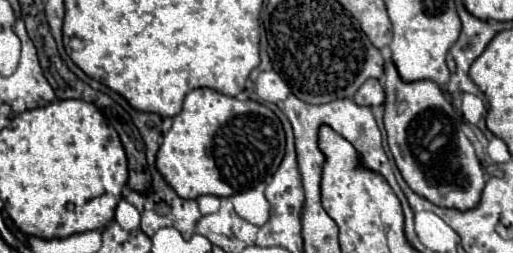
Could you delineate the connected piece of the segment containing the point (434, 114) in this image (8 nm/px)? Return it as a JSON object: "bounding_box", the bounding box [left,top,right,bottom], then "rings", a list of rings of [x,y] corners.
{"bounding_box":[382,61,486,209],"rings":[[[394,61],[384,63],[382,83],[386,87],[384,127],[388,147],[404,181],[414,189],[414,193],[434,201],[436,205],[472,209],[486,185],[484,169],[472,143],[462,131],[460,115],[444,99],[438,83],[428,79],[408,83],[398,75]]]}

